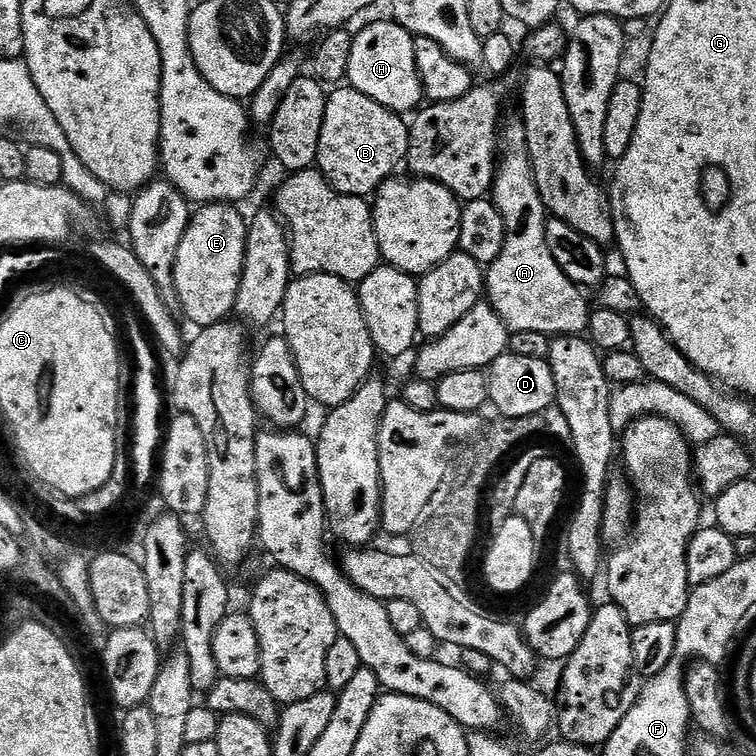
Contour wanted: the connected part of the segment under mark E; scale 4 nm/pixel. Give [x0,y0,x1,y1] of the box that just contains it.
[172,202,248,329]

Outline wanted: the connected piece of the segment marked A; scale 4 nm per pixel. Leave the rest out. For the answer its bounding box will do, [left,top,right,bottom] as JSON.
[486,118,590,338]

